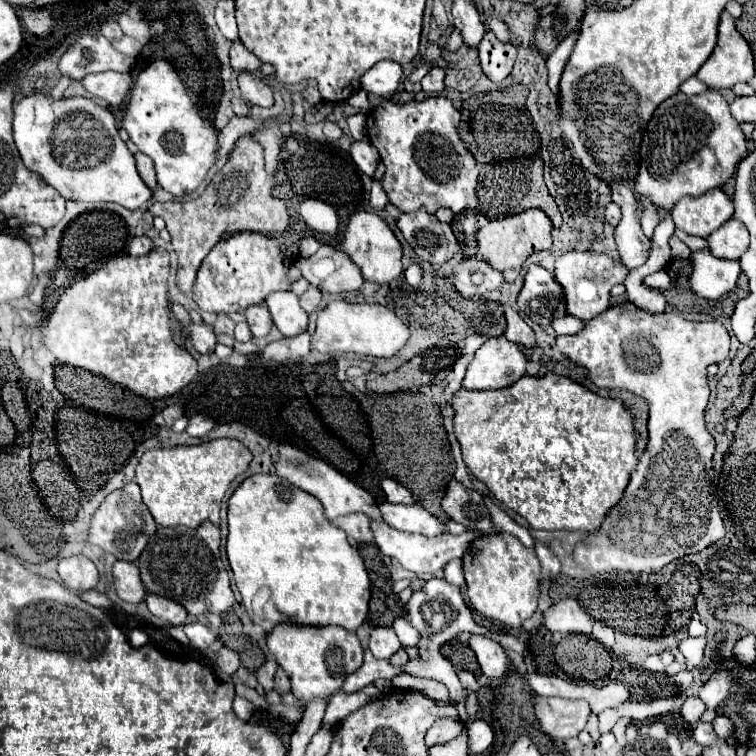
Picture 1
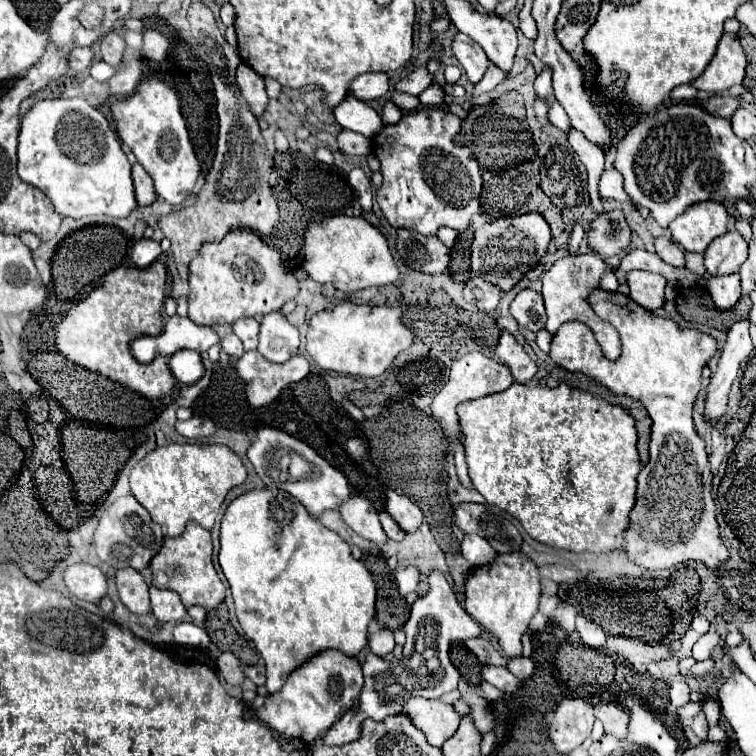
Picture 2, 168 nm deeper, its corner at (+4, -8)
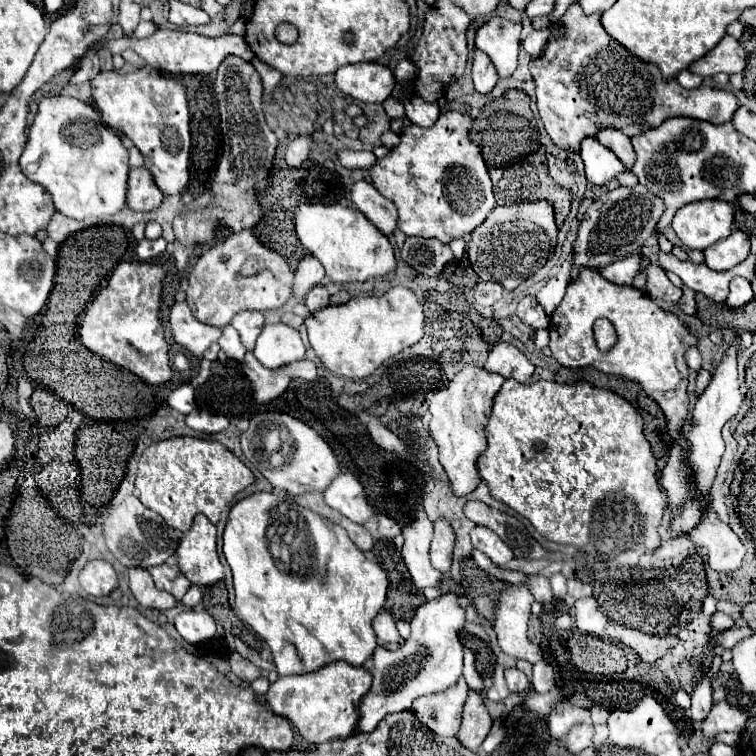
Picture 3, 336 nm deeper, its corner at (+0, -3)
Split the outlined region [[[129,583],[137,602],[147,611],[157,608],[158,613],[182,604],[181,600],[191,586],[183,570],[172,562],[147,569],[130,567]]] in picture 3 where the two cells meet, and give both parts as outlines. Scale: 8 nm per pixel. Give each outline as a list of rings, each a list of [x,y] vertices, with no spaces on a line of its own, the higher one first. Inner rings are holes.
[[[172,562],[151,566],[147,569],[157,588],[170,592],[179,601],[184,598],[188,587],[191,586],[190,580],[183,574],[183,570],[180,570],[180,567]]]
[[[130,567],[129,583],[131,594],[147,611],[157,608],[156,612],[159,613],[182,604],[182,601],[177,600],[170,592],[157,588],[148,569]]]

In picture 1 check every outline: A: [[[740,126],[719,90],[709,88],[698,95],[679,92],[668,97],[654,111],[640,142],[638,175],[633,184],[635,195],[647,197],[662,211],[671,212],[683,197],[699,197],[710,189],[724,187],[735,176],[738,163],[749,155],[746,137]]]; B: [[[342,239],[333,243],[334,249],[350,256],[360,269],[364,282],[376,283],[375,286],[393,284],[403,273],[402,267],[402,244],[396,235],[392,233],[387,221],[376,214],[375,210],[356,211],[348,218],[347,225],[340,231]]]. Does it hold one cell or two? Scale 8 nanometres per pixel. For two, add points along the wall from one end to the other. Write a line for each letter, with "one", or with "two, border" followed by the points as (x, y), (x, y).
A: one
B: one

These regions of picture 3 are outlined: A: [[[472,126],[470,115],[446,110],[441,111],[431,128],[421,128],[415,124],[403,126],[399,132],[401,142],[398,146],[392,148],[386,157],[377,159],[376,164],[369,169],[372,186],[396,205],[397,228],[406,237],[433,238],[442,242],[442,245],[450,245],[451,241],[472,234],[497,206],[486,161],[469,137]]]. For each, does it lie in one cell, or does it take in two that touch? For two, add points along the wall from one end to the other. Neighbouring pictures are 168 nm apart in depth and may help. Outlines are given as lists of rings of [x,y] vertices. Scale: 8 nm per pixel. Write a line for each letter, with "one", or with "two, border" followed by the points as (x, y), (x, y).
A: one

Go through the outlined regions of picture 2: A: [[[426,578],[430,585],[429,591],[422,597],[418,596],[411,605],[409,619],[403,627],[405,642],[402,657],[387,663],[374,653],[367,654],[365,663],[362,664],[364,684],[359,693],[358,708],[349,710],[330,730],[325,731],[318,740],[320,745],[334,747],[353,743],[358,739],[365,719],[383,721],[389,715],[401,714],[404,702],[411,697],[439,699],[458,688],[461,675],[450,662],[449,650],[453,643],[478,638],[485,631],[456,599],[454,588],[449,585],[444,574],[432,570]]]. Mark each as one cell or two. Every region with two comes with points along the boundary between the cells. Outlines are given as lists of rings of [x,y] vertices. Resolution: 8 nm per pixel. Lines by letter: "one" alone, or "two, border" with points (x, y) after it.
A: one

